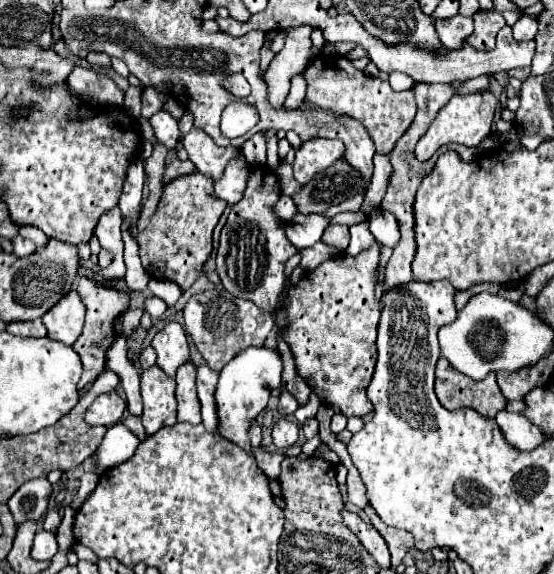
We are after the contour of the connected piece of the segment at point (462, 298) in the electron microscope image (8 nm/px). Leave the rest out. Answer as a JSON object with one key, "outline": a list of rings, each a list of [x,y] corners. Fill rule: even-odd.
{"outline":[[[478,283],[478,285],[472,285],[470,289],[458,291],[458,293],[456,293],[456,309],[460,311],[460,309],[462,309],[462,307],[468,303],[468,299],[470,299],[470,297],[474,297],[476,293],[486,291],[486,289],[494,289],[494,293],[498,293],[500,285],[498,285],[498,283]]]}

